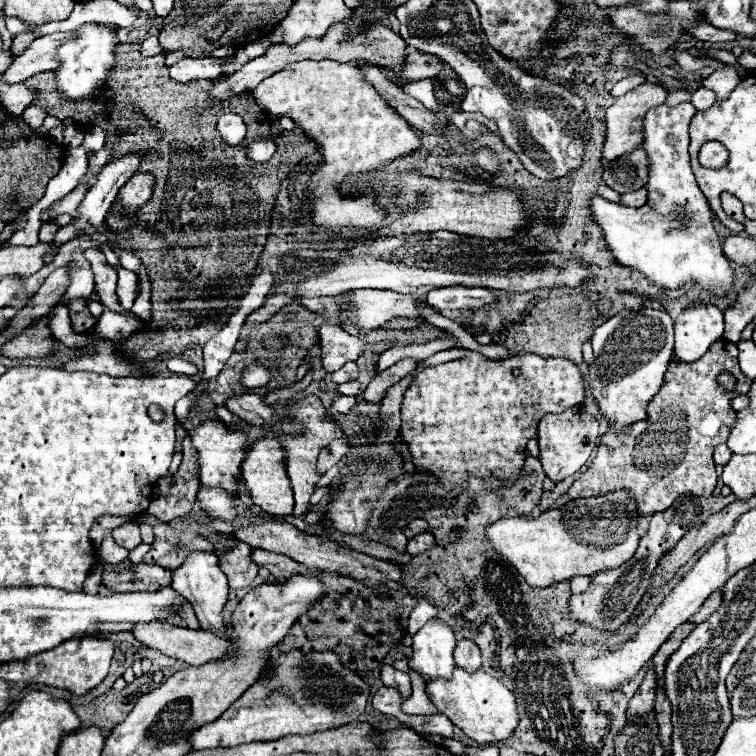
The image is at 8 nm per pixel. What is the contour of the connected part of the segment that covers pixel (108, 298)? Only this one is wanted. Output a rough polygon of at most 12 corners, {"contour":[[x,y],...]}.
{"contour":[[99,249],[85,257],[95,273],[99,301],[113,311],[127,313],[115,295],[117,271]]}

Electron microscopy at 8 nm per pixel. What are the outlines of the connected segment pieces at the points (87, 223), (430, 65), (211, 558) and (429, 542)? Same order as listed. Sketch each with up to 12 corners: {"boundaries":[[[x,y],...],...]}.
{"boundaries":[[[129,153],[103,167],[79,205],[81,217],[59,227],[63,245],[79,229],[93,235],[143,155]],[[409,51],[403,77],[437,79],[443,61],[437,55]],[[195,551],[171,587],[193,605],[203,631],[229,637],[229,597],[217,555]],[[431,533],[409,539],[407,553],[419,555],[435,545]]]}

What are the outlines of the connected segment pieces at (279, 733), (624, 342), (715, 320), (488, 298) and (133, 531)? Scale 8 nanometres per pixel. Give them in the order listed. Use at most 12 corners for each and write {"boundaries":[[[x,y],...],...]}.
{"boundaries":[[[331,651],[279,653],[193,749],[357,721],[371,687]],[[625,309],[591,337],[585,381],[615,433],[647,417],[673,319]],[[693,301],[675,319],[675,355],[693,363],[723,337],[723,311]],[[443,287],[427,295],[431,307],[479,309],[497,293],[479,287]],[[123,523],[113,531],[117,545],[135,549],[141,543],[139,525]]]}

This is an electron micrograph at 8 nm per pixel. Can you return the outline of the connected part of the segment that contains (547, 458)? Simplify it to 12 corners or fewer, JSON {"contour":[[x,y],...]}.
{"contour":[[583,405],[539,423],[545,475],[559,483],[591,457],[599,423]]}

